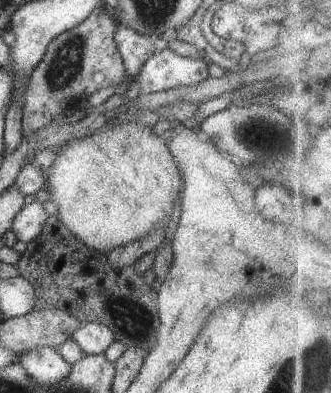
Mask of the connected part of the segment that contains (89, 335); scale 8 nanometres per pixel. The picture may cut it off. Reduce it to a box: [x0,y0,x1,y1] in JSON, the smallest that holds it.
[72,322,115,354]

